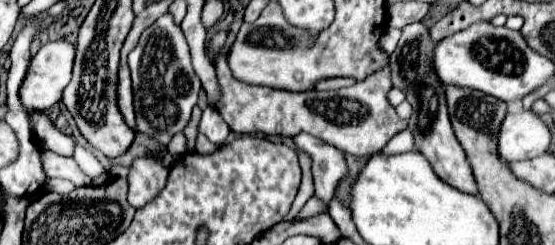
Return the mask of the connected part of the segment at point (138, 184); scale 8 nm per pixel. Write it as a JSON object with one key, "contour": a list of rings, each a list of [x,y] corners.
{"contour":[[[137,159],[137,163],[133,163],[133,167],[129,169],[127,201],[135,209],[145,207],[159,195],[161,187],[165,187],[167,175],[169,171],[161,167],[159,159]]]}

